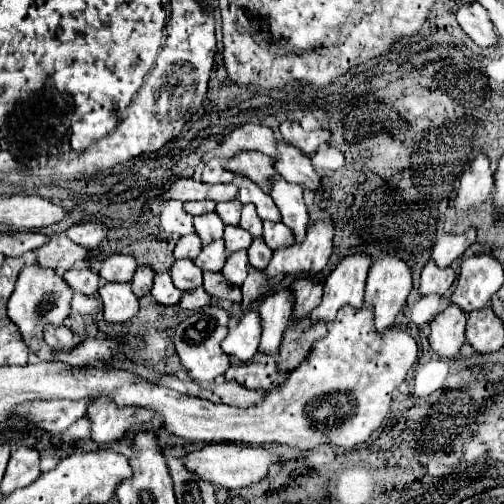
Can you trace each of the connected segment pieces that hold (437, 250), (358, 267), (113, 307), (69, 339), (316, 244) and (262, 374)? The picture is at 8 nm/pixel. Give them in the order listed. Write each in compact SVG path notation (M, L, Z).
M445 234L445 236L441 236L437 240L437 244L435 244L433 252L431 252L431 258L435 260L435 264L439 268L447 268L455 260L459 260L473 242L475 242L475 236L469 236L469 234L463 234L463 236Z
M351 254L343 258L337 268L327 276L323 286L323 300L311 312L311 322L333 322L341 306L363 306L365 278L371 262L367 256Z
M121 282L103 284L99 288L99 296L103 302L105 322L127 322L139 310L139 302L129 284L121 284Z
M45 326L45 344L51 350L67 352L77 346L77 340L75 334L65 326Z
M325 216L321 222L309 226L307 238L303 244L291 244L289 248L273 252L273 258L265 270L267 278L275 278L277 274L283 274L283 276L317 276L327 266L327 260L331 256L331 248L333 248L333 222L329 216Z
M255 354L255 358L251 362L247 362L247 366L235 366L231 364L229 370L225 372L225 380L235 380L241 386L249 388L249 390L263 390L263 392L271 392L277 386L283 384L287 374L277 374L275 370L275 358L271 356L263 356L263 354Z

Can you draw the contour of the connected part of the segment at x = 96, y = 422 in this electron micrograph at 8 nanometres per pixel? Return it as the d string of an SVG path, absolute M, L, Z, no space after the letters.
M91 402L87 408L87 418L91 420L91 440L97 444L117 442L129 432L133 432L139 424L145 424L153 418L151 410L135 410L125 408L117 410L111 402Z

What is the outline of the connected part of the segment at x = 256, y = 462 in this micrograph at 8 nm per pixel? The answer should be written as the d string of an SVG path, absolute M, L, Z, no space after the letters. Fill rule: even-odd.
M209 444L201 450L187 454L183 458L183 464L189 472L199 474L199 478L205 482L211 482L223 488L243 488L243 486L263 480L269 474L269 468L277 464L277 456L269 448L241 446L241 444Z

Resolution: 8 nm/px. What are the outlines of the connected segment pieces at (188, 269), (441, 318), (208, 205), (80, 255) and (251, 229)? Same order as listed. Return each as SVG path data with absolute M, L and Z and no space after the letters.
M175 260L175 264L171 266L171 278L173 284L181 290L181 292L189 292L201 286L203 282L203 272L191 262L191 260Z
M447 306L429 324L429 344L437 356L455 358L465 344L465 320L467 316L457 306Z
M207 200L207 202L185 202L185 210L191 216L201 216L201 214L209 214L215 210L215 202Z
M65 234L53 236L51 242L45 242L35 250L37 264L43 268L53 268L53 270L69 270L73 268L75 260L87 260L89 252L85 252L81 246L75 246Z
M243 204L243 212L241 212L241 228L245 228L253 238L261 238L263 234L263 222L261 218L255 214L255 206L247 206Z

